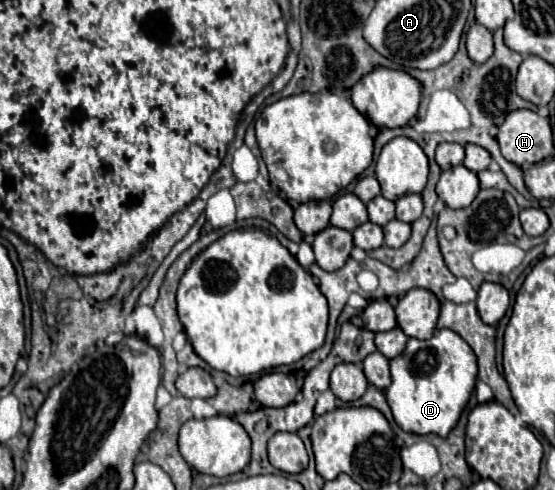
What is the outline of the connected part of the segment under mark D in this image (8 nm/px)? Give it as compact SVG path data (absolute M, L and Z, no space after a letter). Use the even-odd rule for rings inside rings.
M436 329L426 341L408 339L402 355L390 361L390 373L392 383L386 389L386 401L396 425L406 433L434 433L448 437L474 391L478 361L470 345L458 333L450 329Z

